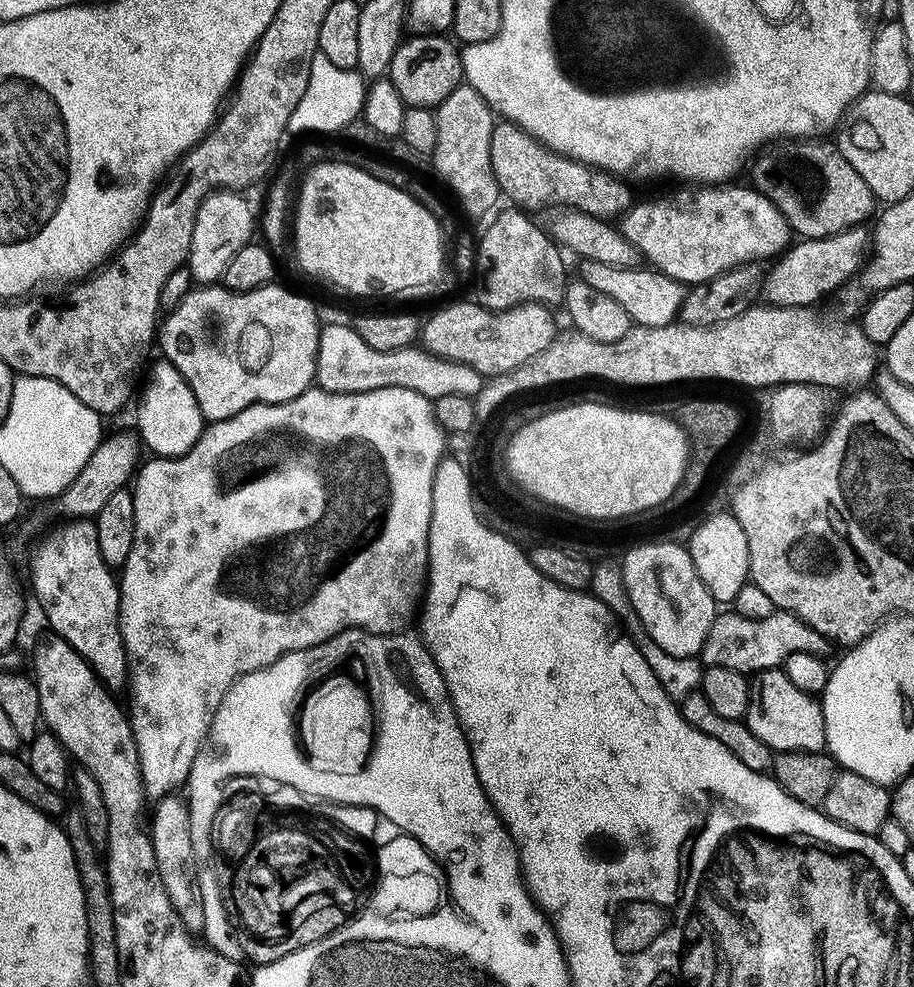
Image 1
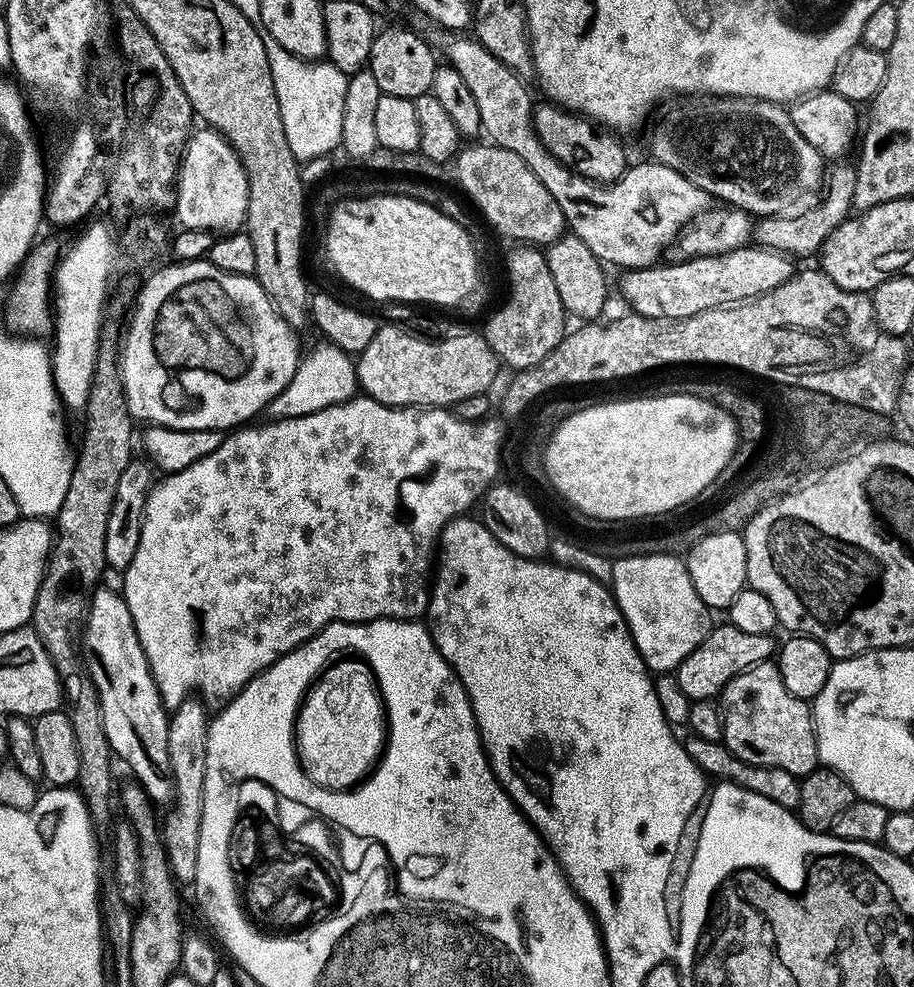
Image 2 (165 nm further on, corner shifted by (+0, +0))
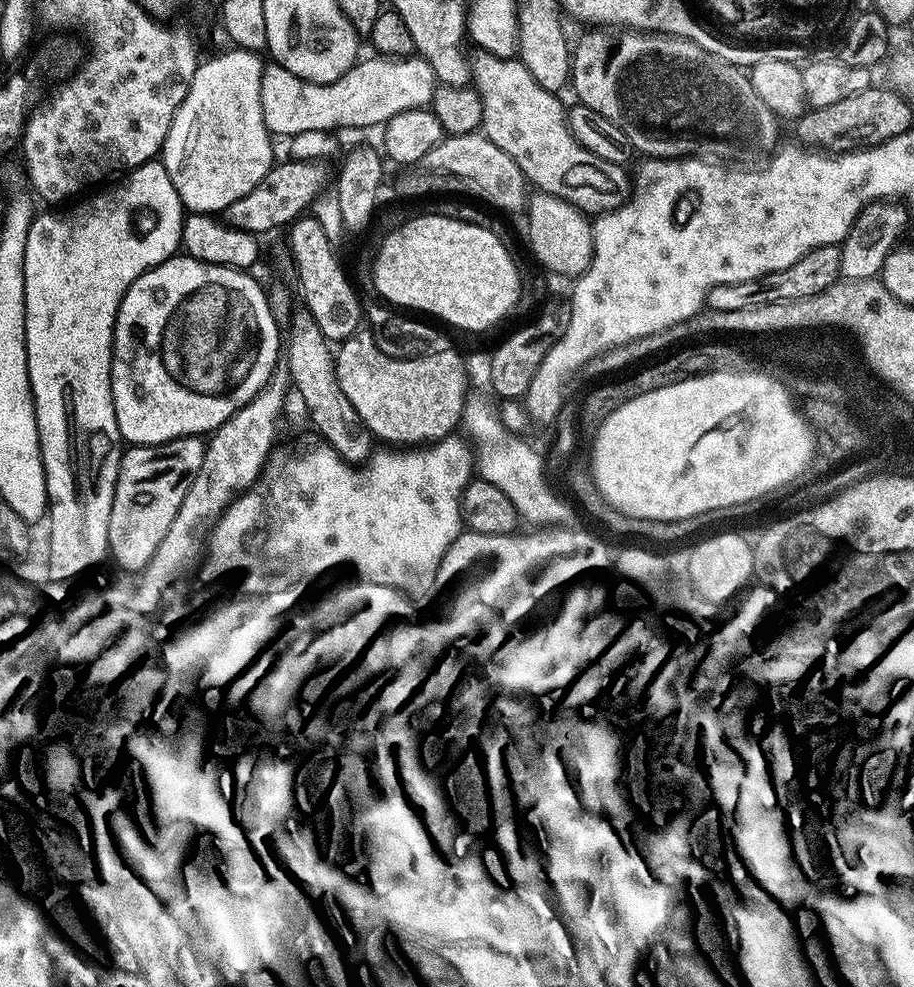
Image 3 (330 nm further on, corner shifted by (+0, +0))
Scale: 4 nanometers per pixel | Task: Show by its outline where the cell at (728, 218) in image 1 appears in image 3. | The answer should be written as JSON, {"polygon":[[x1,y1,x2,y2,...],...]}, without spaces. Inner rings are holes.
{"polygon":[[483,50,471,57,471,83,482,98,482,132,494,146,506,150,514,162,518,162,518,170,522,170,525,181,533,189,551,196,562,198,579,208,585,214,603,214,613,212,623,204,630,188,630,176,619,164,611,164,596,159,595,154,586,150,574,139,568,129,568,113,565,105,560,105,561,97,550,90,542,90,538,82,534,82,534,74,526,70,526,66,518,58,495,56]]}

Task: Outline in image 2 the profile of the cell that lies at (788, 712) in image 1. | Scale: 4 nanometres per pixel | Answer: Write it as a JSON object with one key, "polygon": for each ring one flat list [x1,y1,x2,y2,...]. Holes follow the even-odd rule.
{"polygon":[[775,663,756,664,738,674,724,688,723,700,722,742,738,759,754,766,790,770,790,774,801,778,816,771,820,755,809,701,794,698,794,694,786,690]]}

